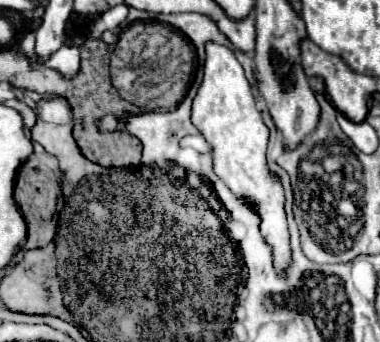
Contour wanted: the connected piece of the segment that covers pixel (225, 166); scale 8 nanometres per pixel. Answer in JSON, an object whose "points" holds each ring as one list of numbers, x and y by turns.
{"points":[[213,41,205,43,205,65,203,81,191,105,191,121,199,133,211,143,215,175,237,195,255,201,261,215,261,235,271,245,275,267,283,271,291,261,289,233,285,221,285,195,279,179,269,171,265,163,269,129,263,123,261,111,257,109,249,81,245,79,243,67,235,53]]}

